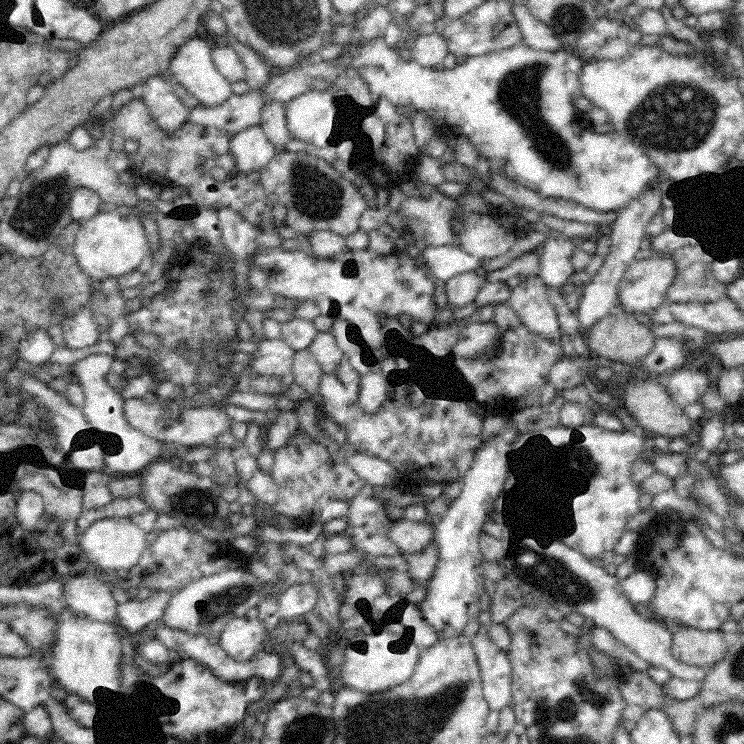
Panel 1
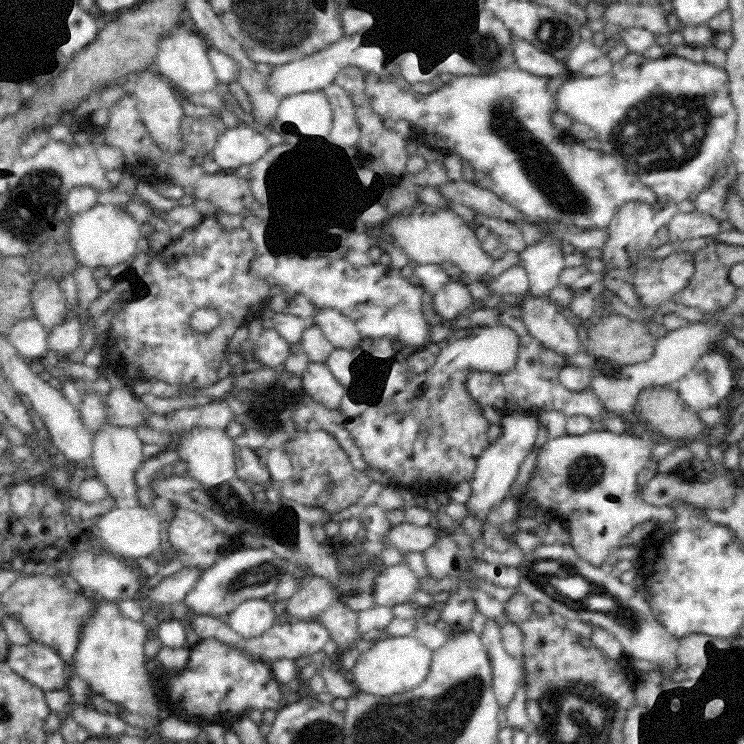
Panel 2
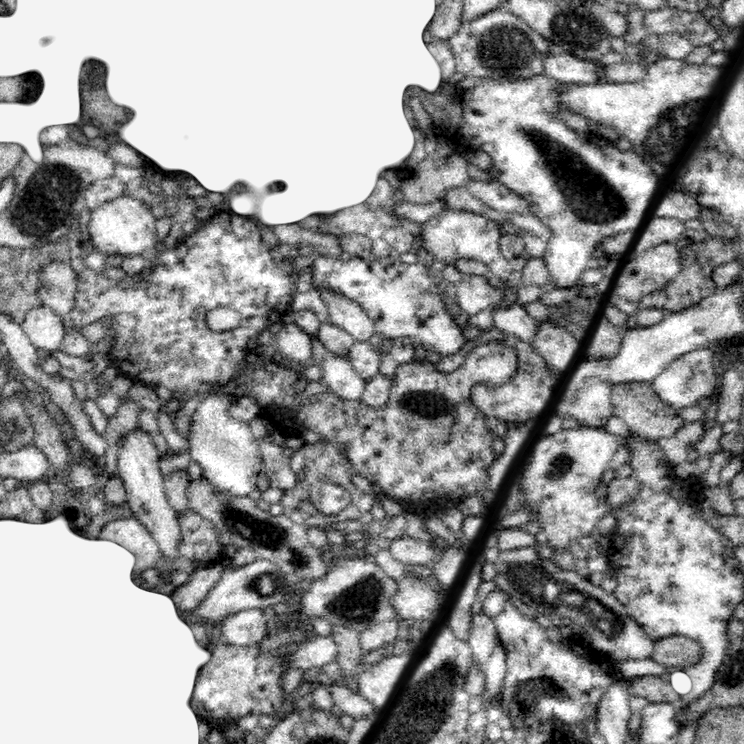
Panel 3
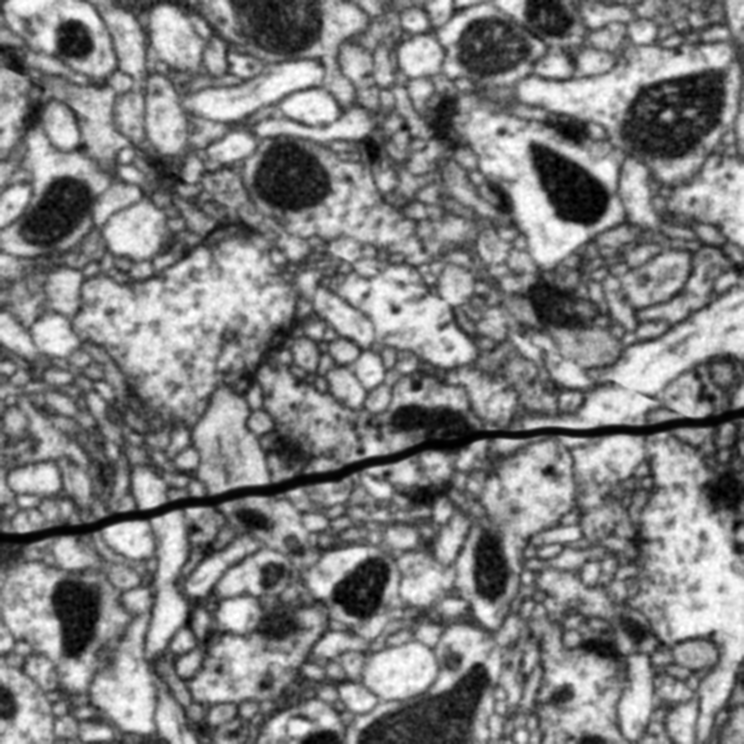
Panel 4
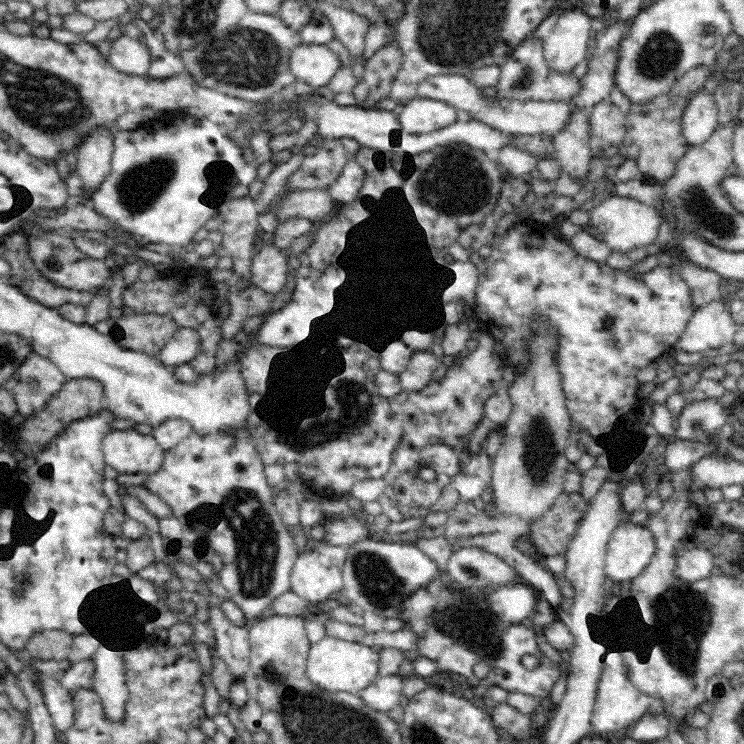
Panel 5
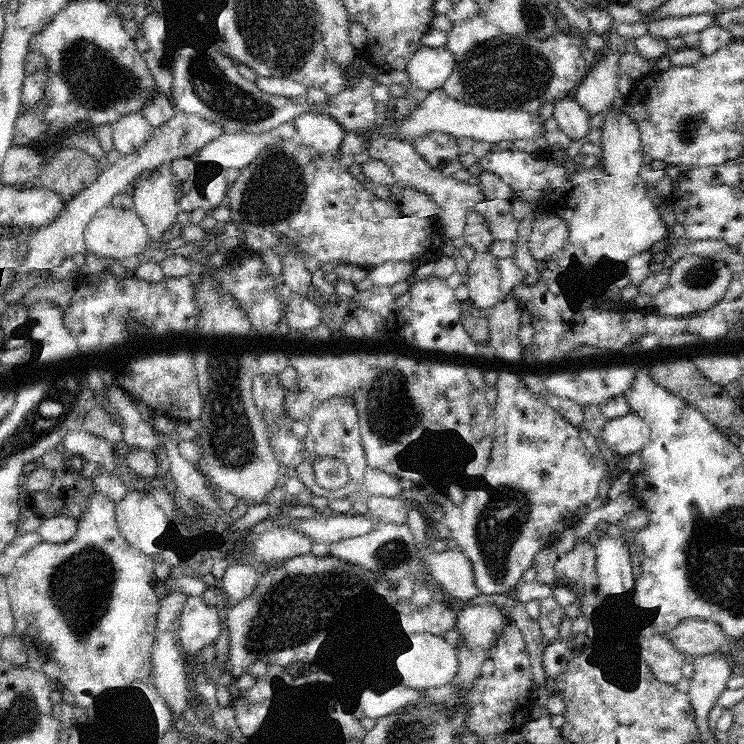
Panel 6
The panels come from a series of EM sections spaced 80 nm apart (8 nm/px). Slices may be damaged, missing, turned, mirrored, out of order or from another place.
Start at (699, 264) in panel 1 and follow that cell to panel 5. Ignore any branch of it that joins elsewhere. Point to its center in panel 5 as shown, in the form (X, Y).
(12, 248)

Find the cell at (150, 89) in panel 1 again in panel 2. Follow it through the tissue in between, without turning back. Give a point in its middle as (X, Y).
(160, 109)

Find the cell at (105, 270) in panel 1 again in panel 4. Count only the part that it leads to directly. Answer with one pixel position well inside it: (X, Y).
(136, 233)

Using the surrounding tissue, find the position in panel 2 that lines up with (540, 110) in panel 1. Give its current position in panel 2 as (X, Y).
(525, 126)

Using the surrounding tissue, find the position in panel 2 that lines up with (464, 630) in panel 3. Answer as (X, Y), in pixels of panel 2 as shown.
(495, 635)

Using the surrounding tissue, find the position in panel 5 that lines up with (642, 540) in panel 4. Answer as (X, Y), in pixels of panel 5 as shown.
(104, 535)

